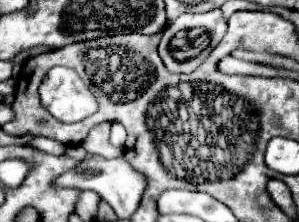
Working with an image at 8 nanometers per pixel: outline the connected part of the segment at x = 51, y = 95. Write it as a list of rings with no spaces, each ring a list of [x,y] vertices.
[[[50,70],[42,82],[42,106],[60,122],[80,122],[98,110],[98,102],[72,70]]]

